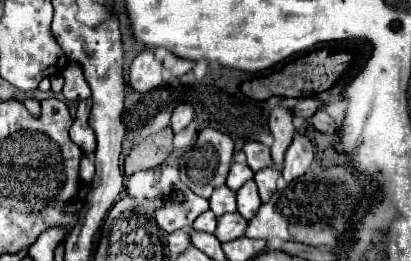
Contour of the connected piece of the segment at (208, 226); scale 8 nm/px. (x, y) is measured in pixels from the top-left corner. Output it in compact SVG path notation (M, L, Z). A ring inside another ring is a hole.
M211 210L203 212L203 214L197 216L197 220L193 222L193 228L195 228L195 230L201 230L201 232L215 232L215 228L217 228L217 218L215 218L215 214L211 214Z

